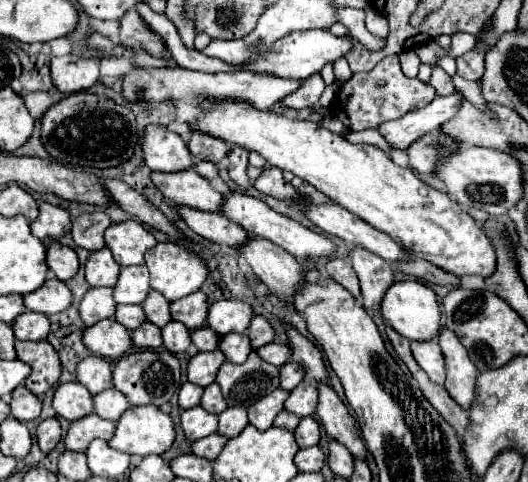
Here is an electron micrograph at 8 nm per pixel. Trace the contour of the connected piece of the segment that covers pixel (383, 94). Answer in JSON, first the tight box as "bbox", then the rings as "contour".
{"bbox":[333,56,435,130],"contour":[[[385,56],[371,72],[353,74],[337,94],[333,102],[333,116],[337,116],[349,130],[367,130],[377,128],[387,120],[395,120],[405,116],[411,110],[427,106],[435,98],[435,90],[431,84],[423,84],[417,78],[407,78],[401,72],[397,56]]]}

